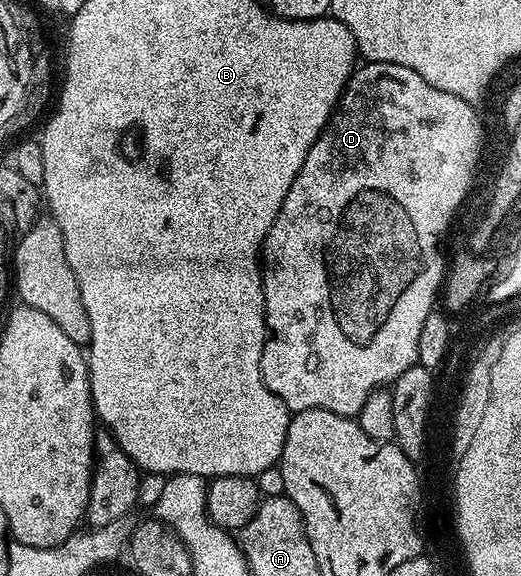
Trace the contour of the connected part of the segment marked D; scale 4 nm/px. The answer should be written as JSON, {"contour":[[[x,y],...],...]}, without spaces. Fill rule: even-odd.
{"contour":[[[366,62],[359,65],[346,81],[334,113],[330,115],[329,122],[312,148],[308,148],[308,156],[304,156],[304,164],[300,172],[296,172],[296,180],[292,180],[292,188],[288,188],[288,196],[284,196],[284,204],[260,246],[266,329],[268,334],[278,334],[278,342],[267,338],[260,368],[264,384],[285,404],[287,410],[327,410],[345,418],[354,418],[360,408],[364,408],[364,400],[368,400],[372,391],[389,387],[408,367],[417,363],[420,328],[424,328],[424,320],[435,313],[434,301],[439,301],[444,283],[437,252],[438,235],[442,235],[450,210],[453,210],[458,198],[462,197],[478,138],[484,133],[484,126],[474,110],[477,109],[471,103],[460,100],[460,96],[432,88],[424,76],[400,64]]]}

